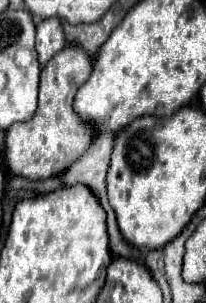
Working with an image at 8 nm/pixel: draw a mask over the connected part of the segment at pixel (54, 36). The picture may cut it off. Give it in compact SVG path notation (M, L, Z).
M47 18L41 24L37 24L35 48L41 66L45 66L63 46L65 46L65 36L63 36L61 22L57 18Z

